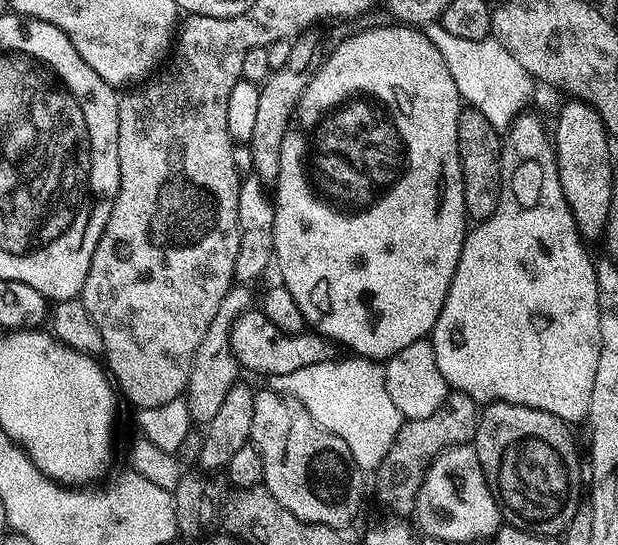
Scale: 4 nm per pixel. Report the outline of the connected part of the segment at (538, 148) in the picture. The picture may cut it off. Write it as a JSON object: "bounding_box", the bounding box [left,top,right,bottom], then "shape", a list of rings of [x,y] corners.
{"bounding_box":[432,116,600,425],"shape":[[[532,116],[517,119],[511,127],[508,139],[502,149],[502,189],[496,210],[486,220],[475,223],[467,231],[466,241],[460,250],[456,274],[448,290],[448,298],[440,310],[440,318],[432,333],[436,350],[436,366],[444,374],[447,385],[455,392],[468,394],[479,402],[508,402],[529,408],[539,408],[556,418],[565,420],[567,425],[582,424],[588,414],[588,402],[592,402],[592,382],[596,382],[596,362],[600,362],[600,310],[596,290],[595,261],[586,253],[587,245],[578,233],[572,210],[564,198],[564,190],[558,177],[558,162],[554,159],[554,145],[548,132]]]}

